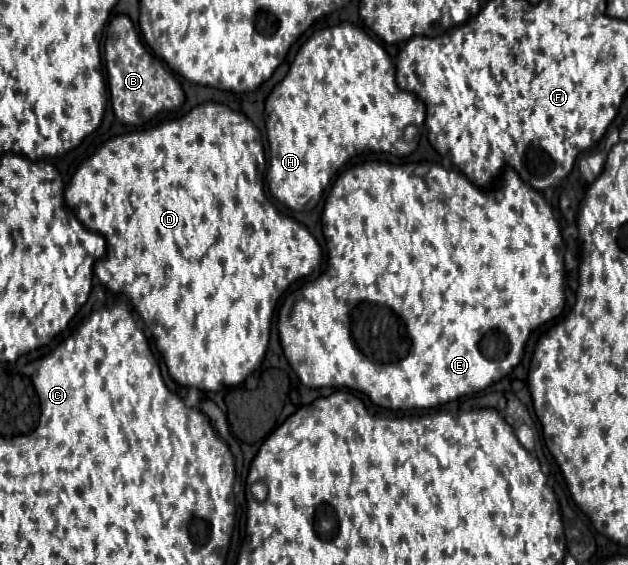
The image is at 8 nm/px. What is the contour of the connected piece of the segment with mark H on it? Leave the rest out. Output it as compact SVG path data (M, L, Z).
M341 23L341 25L335 25L335 27L327 27L327 29L319 29L315 31L297 51L285 79L281 83L277 83L273 87L273 91L269 93L267 101L265 101L265 113L267 113L267 121L265 121L265 127L267 127L267 139L269 139L269 171L267 171L267 185L269 185L269 191L271 195L281 201L283 205L287 205L289 209L295 209L295 211L309 211L313 209L319 199L323 197L325 189L329 187L331 179L335 177L335 173L339 171L339 167L343 167L351 157L355 155L363 155L363 153L393 153L397 157L403 157L407 153L411 153L415 147L417 147L417 141L411 141L407 143L403 139L403 131L407 125L415 125L415 127L421 127L423 121L425 121L425 105L421 103L421 99L417 99L417 95L413 93L407 93L407 91L401 91L397 87L397 81L395 81L395 67L387 55L387 51L375 41L371 39L363 29L351 25L351 23Z

